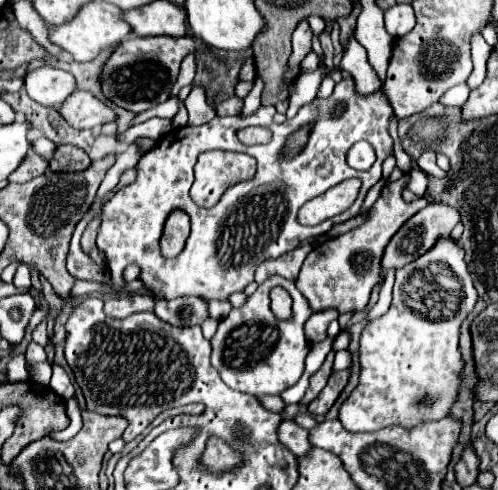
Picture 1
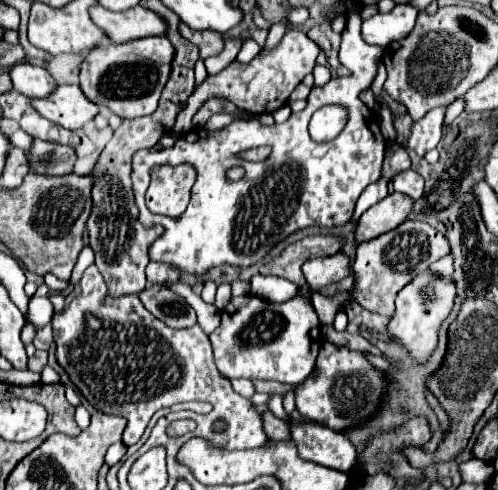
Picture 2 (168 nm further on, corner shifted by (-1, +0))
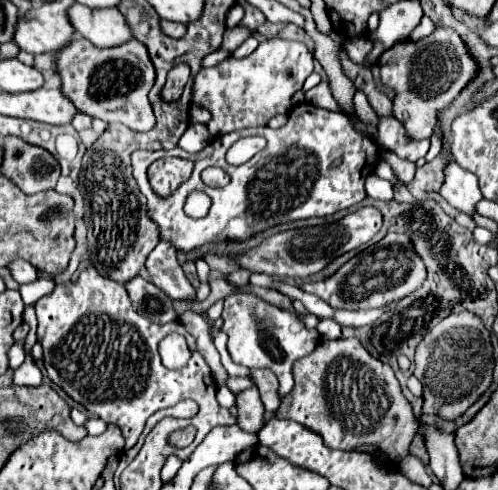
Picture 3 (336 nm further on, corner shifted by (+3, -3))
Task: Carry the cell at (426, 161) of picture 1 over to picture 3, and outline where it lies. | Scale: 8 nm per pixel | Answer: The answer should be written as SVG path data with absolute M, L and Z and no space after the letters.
M378 115L378 145L388 147L394 151L398 157L408 159L408 161L418 161L424 157L430 149L430 141L410 141L406 137L406 131L400 123L396 123L394 117L390 115Z

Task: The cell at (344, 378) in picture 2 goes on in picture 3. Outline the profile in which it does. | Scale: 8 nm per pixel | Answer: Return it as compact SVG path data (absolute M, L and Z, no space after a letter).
M344 337L336 341L322 339L312 355L296 361L292 375L294 375L294 389L280 403L276 411L278 419L296 421L302 427L318 433L330 449L352 451L360 445L378 445L380 451L384 451L392 459L394 465L398 465L408 455L408 447L418 429L412 407L402 395L400 383L394 377L392 367L374 359L360 345L358 339L344 339Z

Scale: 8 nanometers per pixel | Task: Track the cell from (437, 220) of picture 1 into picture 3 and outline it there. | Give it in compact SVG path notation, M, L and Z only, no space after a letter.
M388 233L376 245L360 251L344 263L334 275L316 283L302 283L302 291L314 293L334 309L378 309L414 293L426 279L424 263L416 255L410 239L400 233Z

